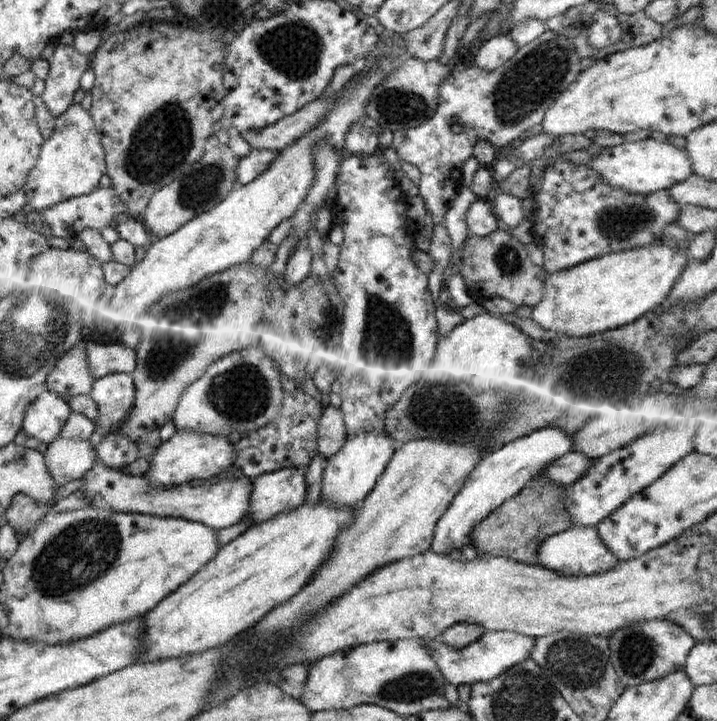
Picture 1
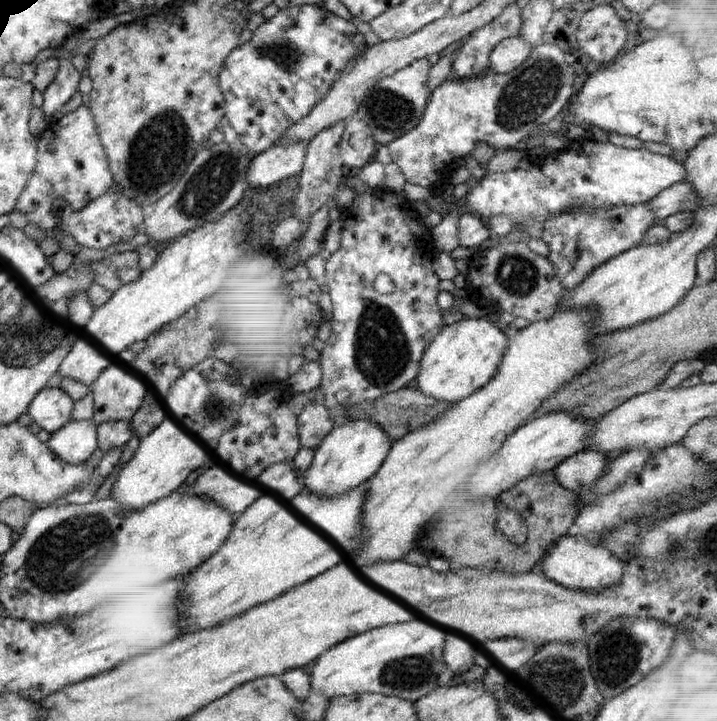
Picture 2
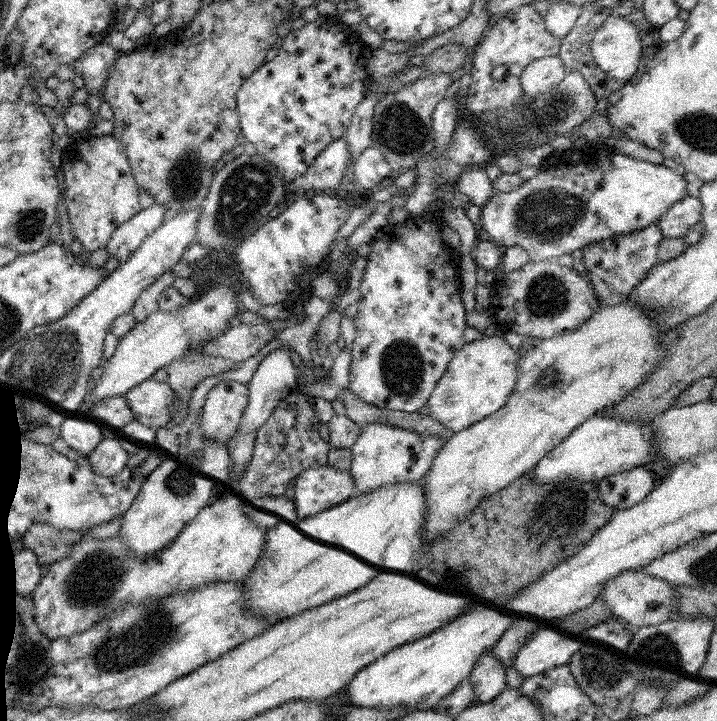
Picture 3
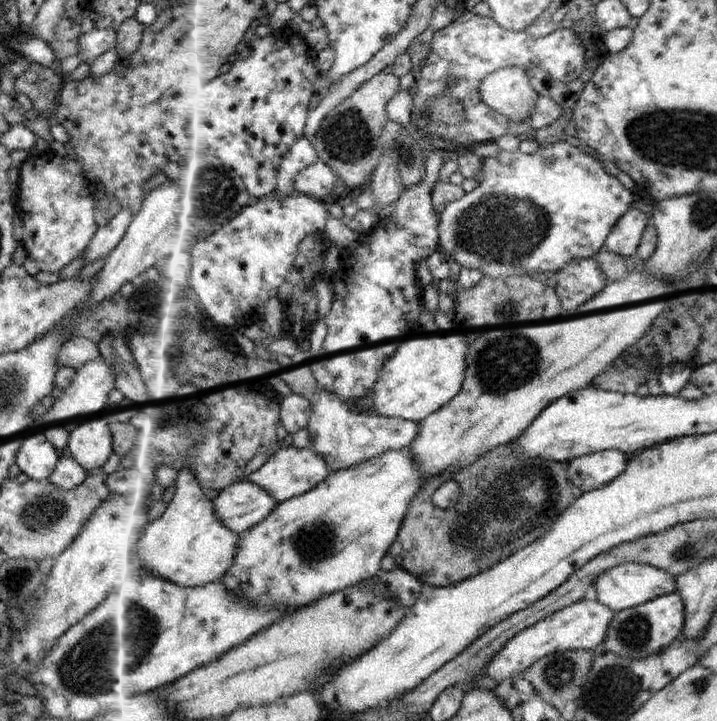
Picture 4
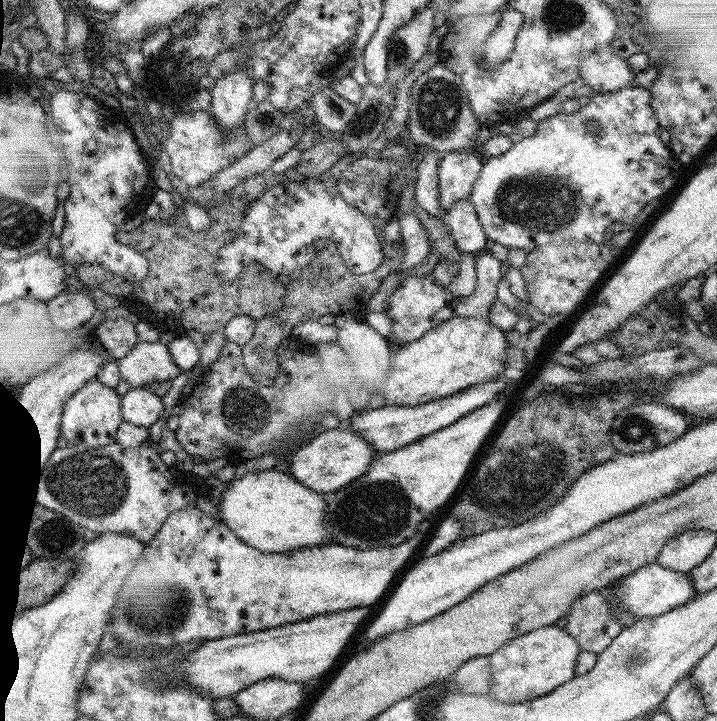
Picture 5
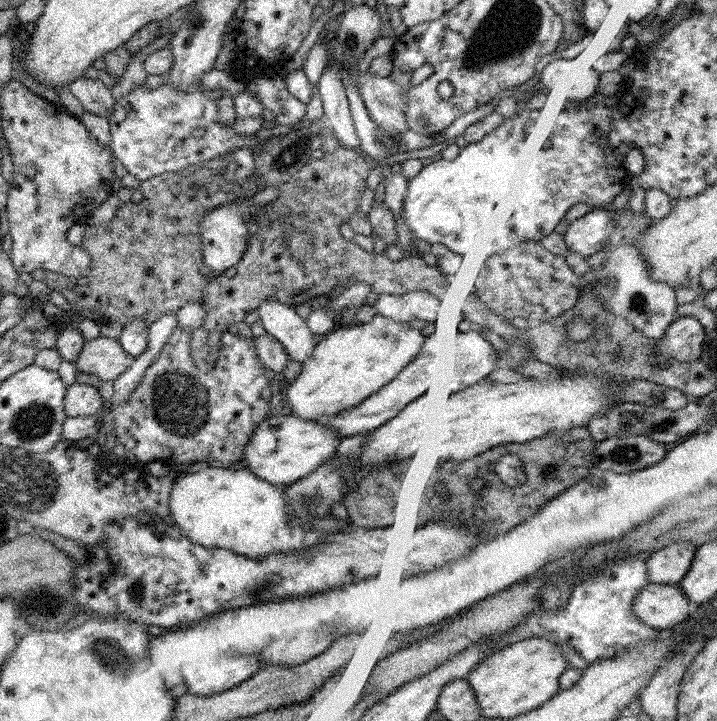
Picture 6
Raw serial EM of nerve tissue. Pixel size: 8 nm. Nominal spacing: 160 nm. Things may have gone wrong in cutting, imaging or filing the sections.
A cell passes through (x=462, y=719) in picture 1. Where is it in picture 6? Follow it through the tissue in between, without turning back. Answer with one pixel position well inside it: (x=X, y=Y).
(x=520, y=678)

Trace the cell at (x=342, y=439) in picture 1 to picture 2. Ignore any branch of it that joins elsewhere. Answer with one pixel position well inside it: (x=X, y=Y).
(x=315, y=422)

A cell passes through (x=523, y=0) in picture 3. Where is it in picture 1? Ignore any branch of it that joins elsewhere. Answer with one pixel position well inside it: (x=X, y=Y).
(x=426, y=44)

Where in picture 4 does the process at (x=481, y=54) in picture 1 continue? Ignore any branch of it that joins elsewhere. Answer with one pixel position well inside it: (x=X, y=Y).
(x=508, y=91)

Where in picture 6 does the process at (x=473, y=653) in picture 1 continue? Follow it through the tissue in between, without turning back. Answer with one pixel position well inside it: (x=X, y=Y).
(x=661, y=607)

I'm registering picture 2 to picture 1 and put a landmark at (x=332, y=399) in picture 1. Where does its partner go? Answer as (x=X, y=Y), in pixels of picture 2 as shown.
(x=319, y=407)

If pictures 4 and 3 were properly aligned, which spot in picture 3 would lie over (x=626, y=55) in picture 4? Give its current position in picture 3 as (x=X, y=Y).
(x=673, y=49)

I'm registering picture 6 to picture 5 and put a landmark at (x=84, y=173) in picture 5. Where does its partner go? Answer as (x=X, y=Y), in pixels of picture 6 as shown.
(x=35, y=170)

